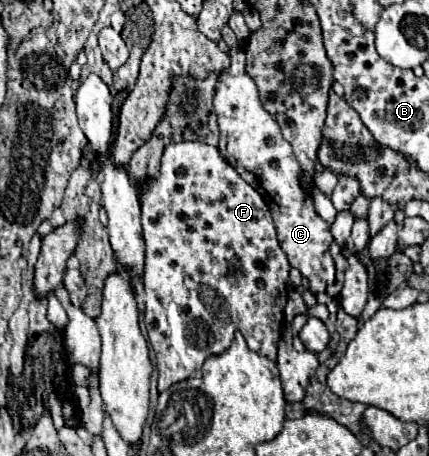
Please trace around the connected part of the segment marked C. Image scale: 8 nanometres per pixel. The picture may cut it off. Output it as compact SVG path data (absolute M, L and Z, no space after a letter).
M230 49L230 69L218 77L214 111L220 127L220 155L236 169L236 173L258 189L272 213L278 241L292 267L296 267L308 281L310 291L324 293L334 283L334 259L330 255L332 233L330 225L318 217L312 195L300 183L300 165L292 155L292 147L282 139L278 123L264 111L256 83L246 73L246 55L242 49Z

